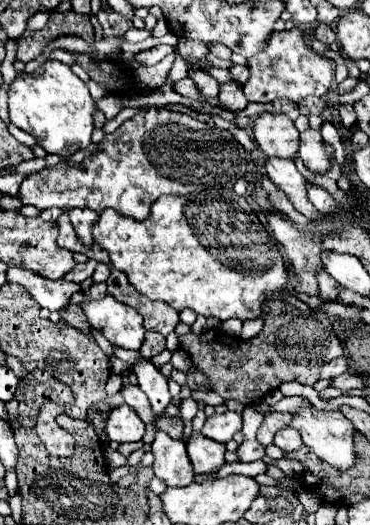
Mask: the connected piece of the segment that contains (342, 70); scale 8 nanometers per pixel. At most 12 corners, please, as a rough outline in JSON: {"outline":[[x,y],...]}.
{"outline":[[328,50],[325,56],[337,65],[337,83],[347,79],[346,58]]}

